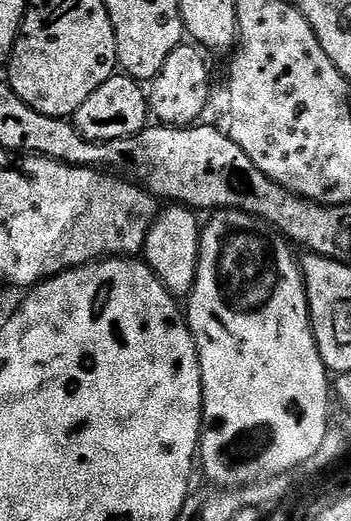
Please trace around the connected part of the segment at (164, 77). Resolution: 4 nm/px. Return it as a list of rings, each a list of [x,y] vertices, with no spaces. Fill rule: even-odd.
[[[184,42],[168,54],[160,74],[149,81],[148,103],[150,115],[159,125],[172,128],[188,128],[203,119],[210,104],[210,70],[206,66],[207,53],[193,42]]]

